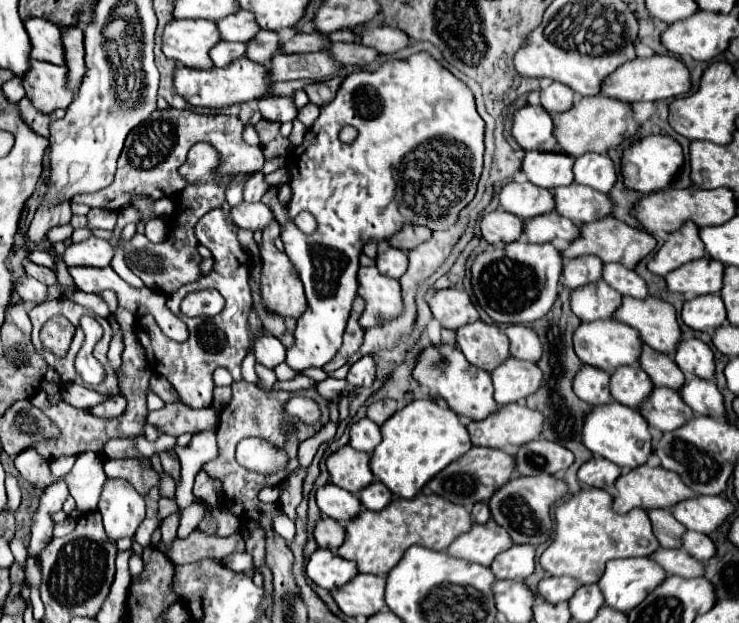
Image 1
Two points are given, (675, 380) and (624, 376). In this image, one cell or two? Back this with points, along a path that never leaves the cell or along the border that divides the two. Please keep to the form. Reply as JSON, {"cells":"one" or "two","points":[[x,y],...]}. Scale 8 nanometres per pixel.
{"cells":"two","points":[[638,364],[641,364],[643,371],[645,371],[645,373],[649,375],[651,381],[653,382],[654,388]]}

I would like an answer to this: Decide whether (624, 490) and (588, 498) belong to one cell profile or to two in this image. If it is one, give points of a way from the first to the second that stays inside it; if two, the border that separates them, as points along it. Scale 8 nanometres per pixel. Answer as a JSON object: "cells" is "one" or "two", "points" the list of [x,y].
{"cells":"two","points":[[613,491],[613,509],[618,514],[626,515],[636,508],[645,509],[645,511],[648,512]]}

